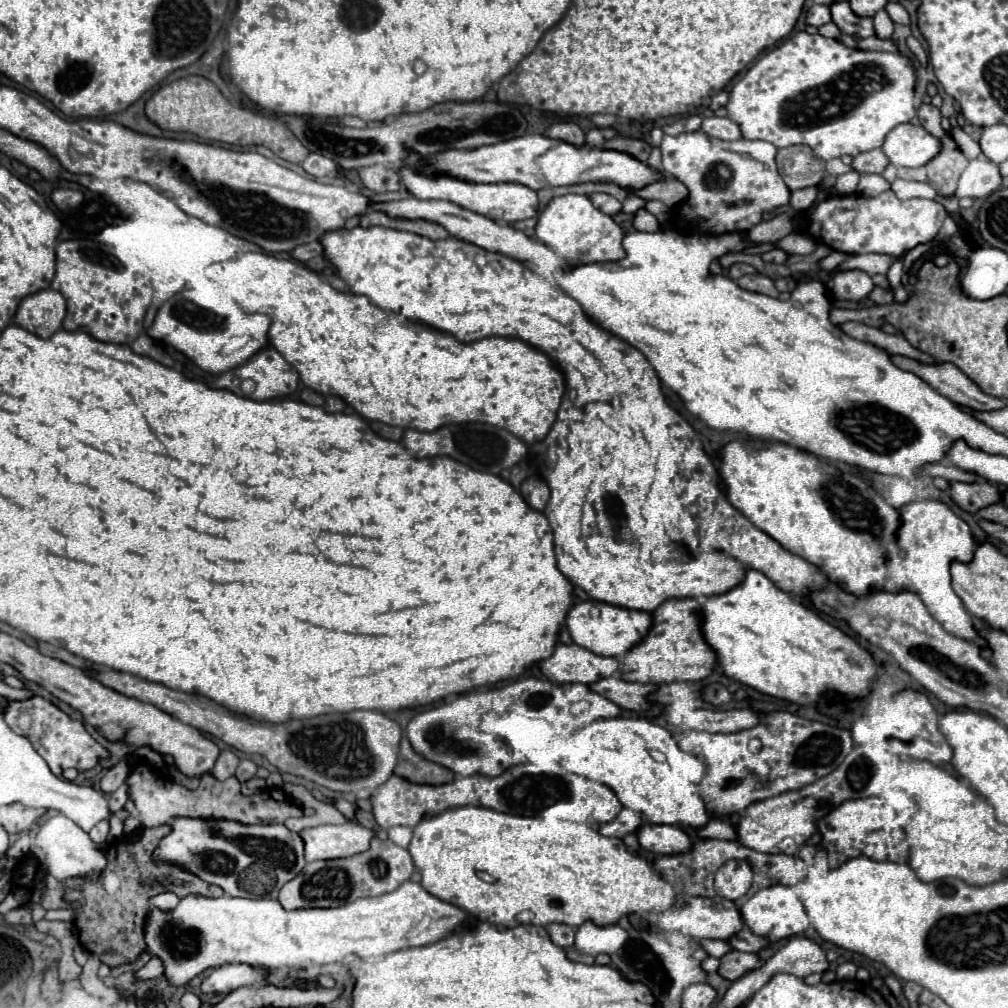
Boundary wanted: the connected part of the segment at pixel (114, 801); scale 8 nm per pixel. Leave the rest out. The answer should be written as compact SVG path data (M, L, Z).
M122 784L116 792L112 792L112 796L110 796L110 808L112 808L112 812L118 812L118 810L122 810L124 808L124 804L126 804L126 800L128 800L128 784Z

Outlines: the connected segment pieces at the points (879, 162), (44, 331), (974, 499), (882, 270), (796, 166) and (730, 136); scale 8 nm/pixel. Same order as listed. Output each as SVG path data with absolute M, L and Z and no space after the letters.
M868 150L852 160L852 168L858 174L882 174L886 166L888 166L888 158L882 154L882 150Z
M40 290L26 296L14 316L14 324L40 336L48 338L62 328L66 318L66 300L56 290Z
M978 480L972 484L952 482L950 496L962 510L966 510L970 514L976 514L978 510L982 510L986 506L1002 502L1002 492L996 486L988 484L986 480Z
M856 254L850 256L846 262L842 262L842 268L860 268L872 276L872 274L886 274L892 261L893 258L885 254Z
M806 144L780 148L776 154L776 164L780 176L792 192L808 186L818 186L826 174L826 162L820 160Z
M704 118L702 120L702 132L706 132L712 138L720 138L720 140L740 140L742 132L740 126L736 122L732 122L730 118Z

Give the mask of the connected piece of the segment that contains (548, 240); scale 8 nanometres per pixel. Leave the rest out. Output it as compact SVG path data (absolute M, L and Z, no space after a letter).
M566 194L552 198L542 210L536 226L536 238L564 256L570 264L596 264L596 262L618 262L626 256L622 248L624 230L608 216L602 214L586 196Z

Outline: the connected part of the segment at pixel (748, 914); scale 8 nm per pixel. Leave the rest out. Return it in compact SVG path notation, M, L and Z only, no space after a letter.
M776 884L776 886L770 886L770 888L758 890L758 892L740 908L740 912L742 912L744 924L746 924L754 934L764 936L764 938L768 938L770 942L796 936L796 934L804 932L804 930L810 926L810 920L808 920L808 914L806 914L806 910L804 910L802 900L798 898L798 894L796 894L790 886L784 886L784 884Z

